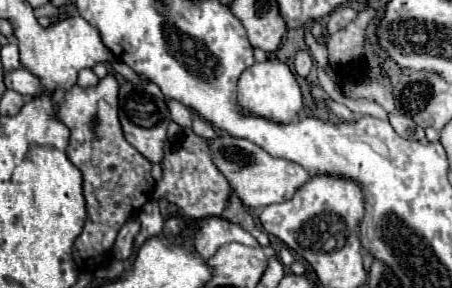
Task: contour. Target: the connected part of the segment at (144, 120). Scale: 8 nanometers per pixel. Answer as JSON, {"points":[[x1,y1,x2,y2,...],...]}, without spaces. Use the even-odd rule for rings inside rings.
{"points":[[121,82,119,88,119,122,129,144,133,144,149,162,161,162,163,142,167,138,167,126,171,122,169,108,161,98,151,96,143,86,133,86,131,82]]}

